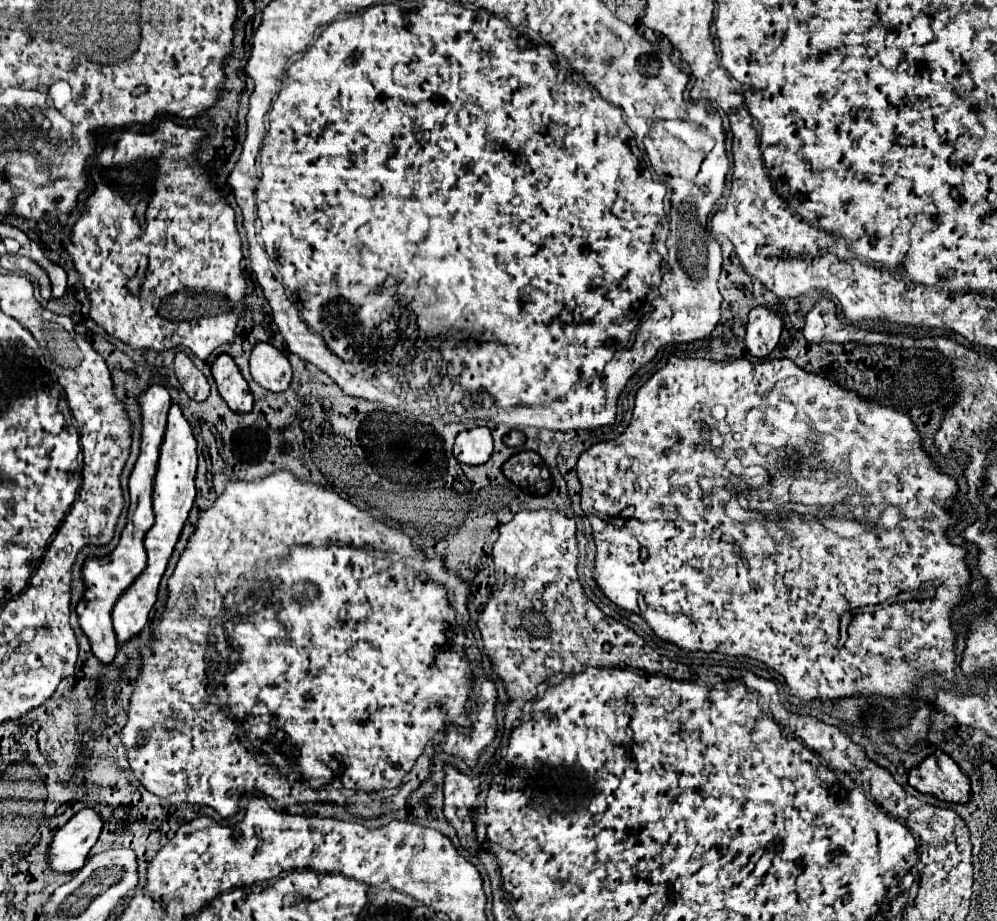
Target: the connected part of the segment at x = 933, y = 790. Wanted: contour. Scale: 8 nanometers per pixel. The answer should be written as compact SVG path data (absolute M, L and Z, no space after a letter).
M939 748L907 772L909 784L925 794L933 794L947 802L969 800L969 778Z

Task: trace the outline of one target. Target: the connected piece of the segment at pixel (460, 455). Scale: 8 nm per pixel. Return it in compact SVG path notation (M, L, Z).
M485 426L459 432L455 438L453 454L463 464L471 464L471 466L485 464L491 458L491 452L493 452L493 438L489 428Z

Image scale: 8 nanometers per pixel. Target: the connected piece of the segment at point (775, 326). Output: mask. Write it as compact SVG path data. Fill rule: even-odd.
M753 308L749 312L749 322L747 322L747 332L745 332L745 346L751 356L755 358L767 358L781 334L781 320L777 314L769 312L767 308Z

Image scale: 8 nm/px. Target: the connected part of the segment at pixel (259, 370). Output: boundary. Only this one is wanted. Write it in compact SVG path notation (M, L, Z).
M257 342L251 352L251 376L259 386L283 392L291 384L291 366L287 356L269 342Z

